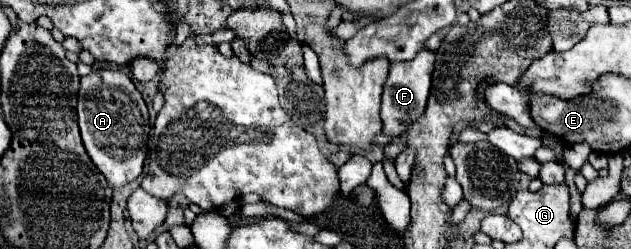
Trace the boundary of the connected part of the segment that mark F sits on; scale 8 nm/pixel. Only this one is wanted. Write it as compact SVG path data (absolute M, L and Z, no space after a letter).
M423 48L417 52L413 60L407 62L393 62L387 82L383 86L383 100L381 100L381 120L383 120L383 134L387 136L399 136L403 128L411 122L415 122L427 104L429 88L431 88L431 74L435 64L435 52Z

